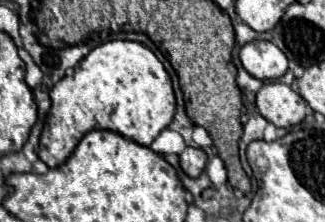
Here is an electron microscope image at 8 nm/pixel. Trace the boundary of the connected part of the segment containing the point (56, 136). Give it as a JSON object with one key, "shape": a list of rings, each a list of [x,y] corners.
{"shape":[[[111,40],[93,48],[71,76],[51,88],[51,114],[39,140],[39,158],[49,166],[61,166],[89,130],[113,130],[137,144],[149,146],[167,128],[175,114],[173,84],[159,58],[143,44]]]}

